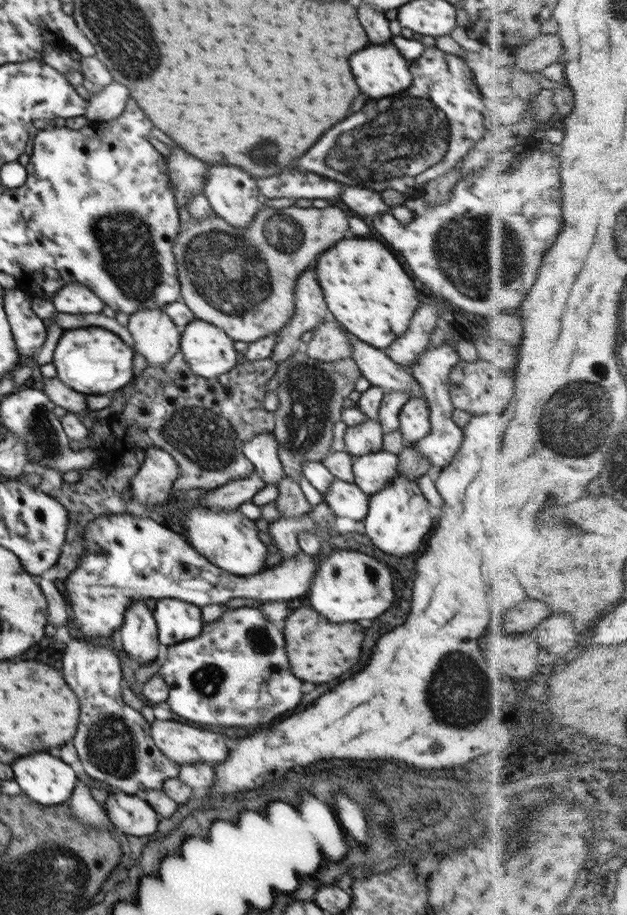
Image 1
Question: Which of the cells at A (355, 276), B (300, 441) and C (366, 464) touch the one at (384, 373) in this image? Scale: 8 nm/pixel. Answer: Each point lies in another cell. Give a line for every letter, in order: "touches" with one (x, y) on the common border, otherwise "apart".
A: touches (366, 342)
B: touches (357, 365)
C: apart

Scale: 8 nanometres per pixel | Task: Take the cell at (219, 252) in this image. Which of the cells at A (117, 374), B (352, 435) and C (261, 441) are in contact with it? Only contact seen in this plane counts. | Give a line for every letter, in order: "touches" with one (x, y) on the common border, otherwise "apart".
A: apart
B: apart
C: apart

